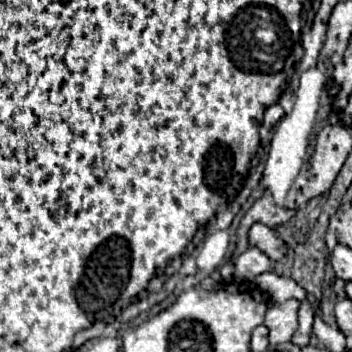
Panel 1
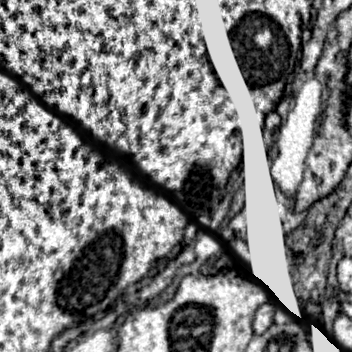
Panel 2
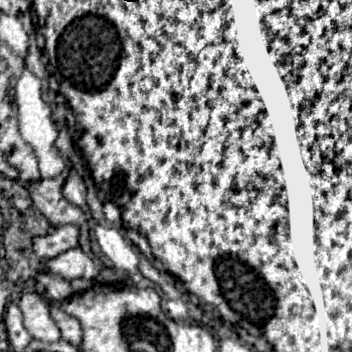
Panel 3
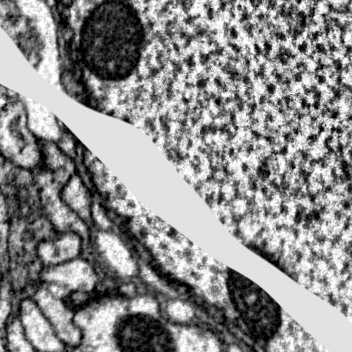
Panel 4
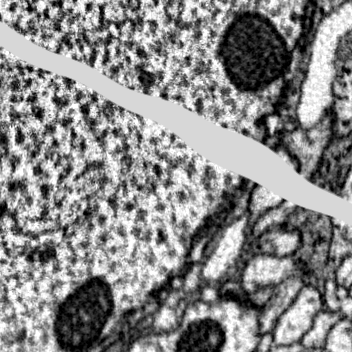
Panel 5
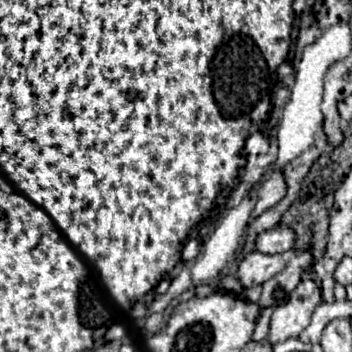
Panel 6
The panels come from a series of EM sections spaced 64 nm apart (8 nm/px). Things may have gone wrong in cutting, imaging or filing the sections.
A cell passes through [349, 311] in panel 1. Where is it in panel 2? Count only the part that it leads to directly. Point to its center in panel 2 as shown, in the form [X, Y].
[347, 333]

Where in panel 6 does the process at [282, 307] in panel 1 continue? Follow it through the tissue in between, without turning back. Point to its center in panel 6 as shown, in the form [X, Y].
[290, 320]

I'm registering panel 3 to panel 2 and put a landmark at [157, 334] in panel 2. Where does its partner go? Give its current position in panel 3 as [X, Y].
[183, 349]

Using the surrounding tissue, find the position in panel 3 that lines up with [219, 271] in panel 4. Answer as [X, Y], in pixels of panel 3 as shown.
[211, 267]

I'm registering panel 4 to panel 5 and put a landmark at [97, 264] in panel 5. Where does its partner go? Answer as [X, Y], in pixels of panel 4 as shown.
[257, 239]

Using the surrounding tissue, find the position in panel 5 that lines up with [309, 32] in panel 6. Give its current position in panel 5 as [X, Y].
[322, 13]

